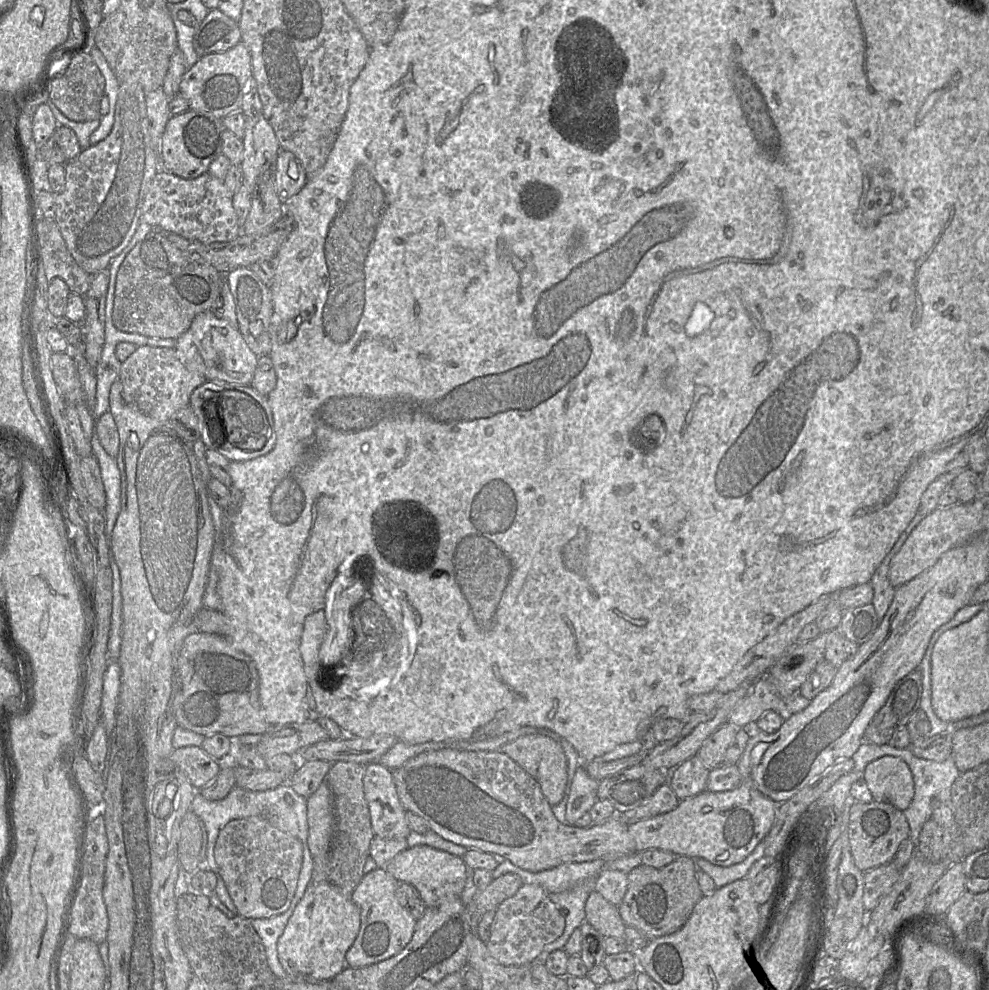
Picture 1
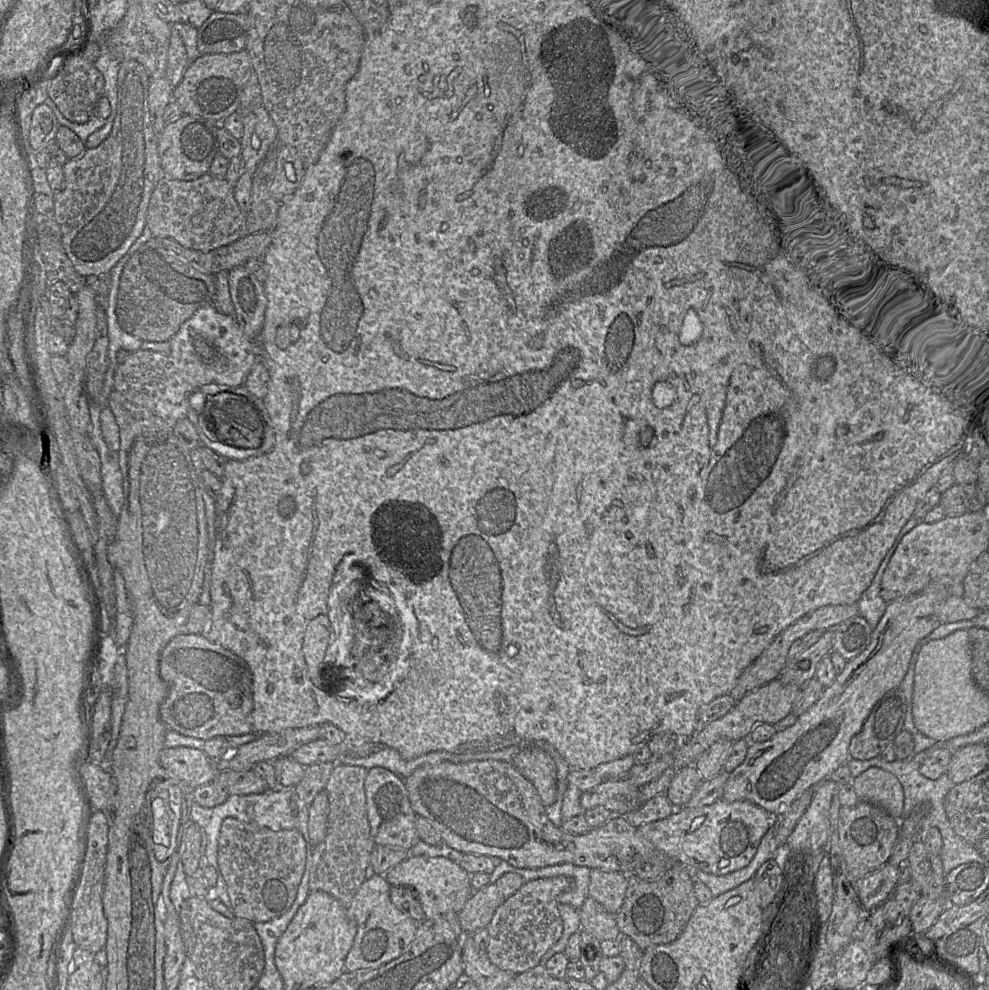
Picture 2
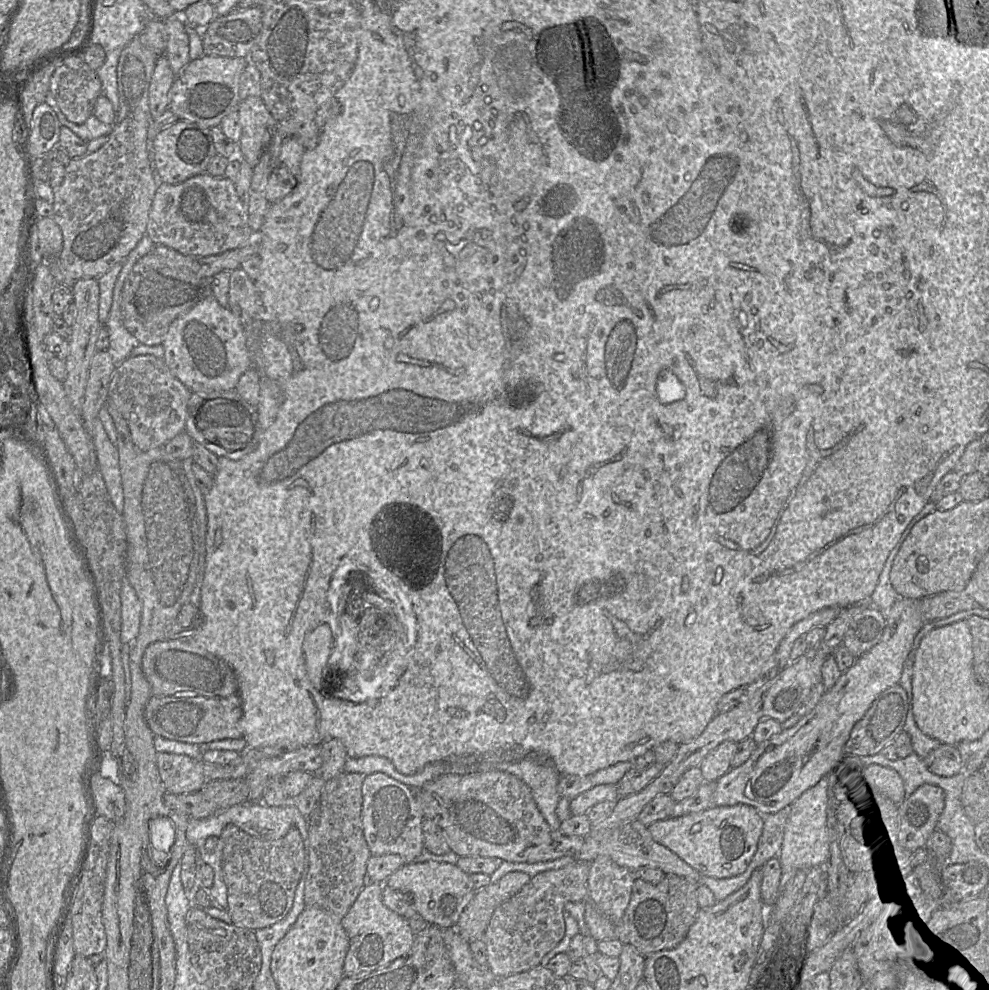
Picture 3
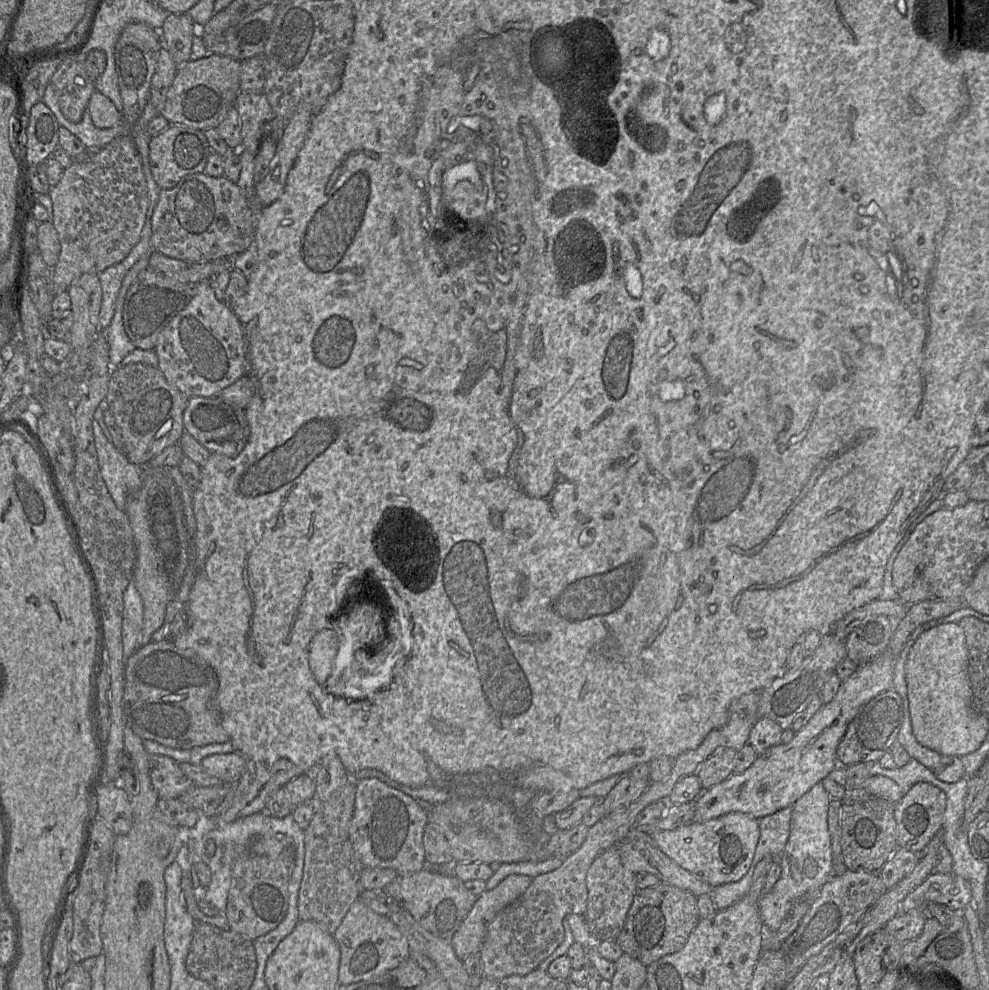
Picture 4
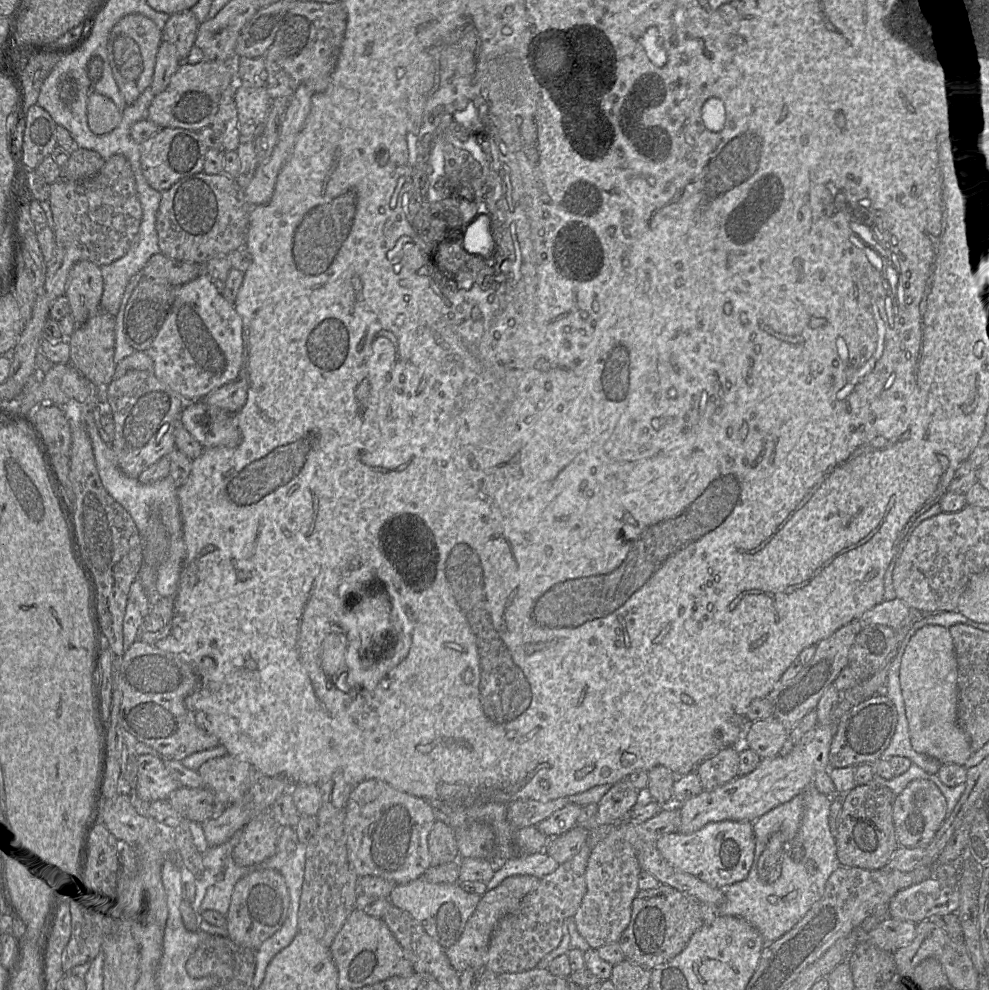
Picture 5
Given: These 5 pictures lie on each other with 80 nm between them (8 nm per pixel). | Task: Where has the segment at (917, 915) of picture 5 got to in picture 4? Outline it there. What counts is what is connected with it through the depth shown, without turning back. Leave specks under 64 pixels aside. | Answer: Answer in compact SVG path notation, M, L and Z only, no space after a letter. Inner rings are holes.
M933 872L904 898L898 914L925 908L933 902L944 904L953 911L964 911L971 899L971 887L965 879L954 873Z

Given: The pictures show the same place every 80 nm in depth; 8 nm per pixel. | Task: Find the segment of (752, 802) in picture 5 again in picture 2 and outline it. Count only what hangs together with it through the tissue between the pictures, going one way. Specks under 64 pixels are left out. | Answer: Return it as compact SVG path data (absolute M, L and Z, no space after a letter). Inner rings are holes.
M930 584L918 594L888 603L868 646L847 661L820 699L792 726L777 731L767 741L750 743L744 761L727 774L722 799L748 800L777 815L805 790L846 764L852 737L862 729L882 696L903 681L916 645L941 624L939 605L950 596L950 590L945 585Z

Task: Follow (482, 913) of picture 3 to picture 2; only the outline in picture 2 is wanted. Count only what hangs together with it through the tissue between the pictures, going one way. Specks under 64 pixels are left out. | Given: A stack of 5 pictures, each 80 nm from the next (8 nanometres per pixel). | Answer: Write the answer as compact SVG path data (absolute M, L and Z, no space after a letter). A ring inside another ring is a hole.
M507 872L495 882L474 891L458 914L462 930L474 934L488 927L496 909L525 883L520 874Z

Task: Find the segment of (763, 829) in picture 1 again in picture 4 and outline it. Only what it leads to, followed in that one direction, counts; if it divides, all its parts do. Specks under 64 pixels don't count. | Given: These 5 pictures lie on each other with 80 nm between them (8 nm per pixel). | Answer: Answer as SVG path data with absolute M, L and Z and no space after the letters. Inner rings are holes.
M730 812L702 822L690 822L674 830L654 831L656 846L679 866L716 887L740 880L749 870L760 830L758 820L743 812Z

